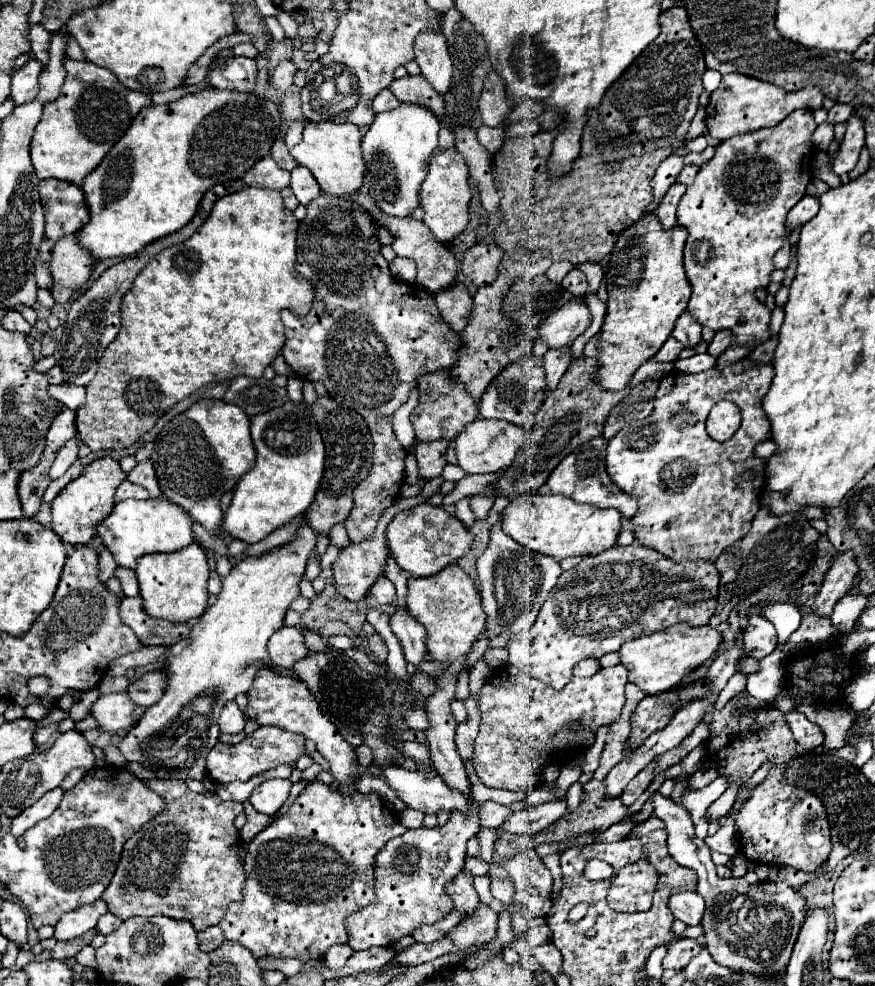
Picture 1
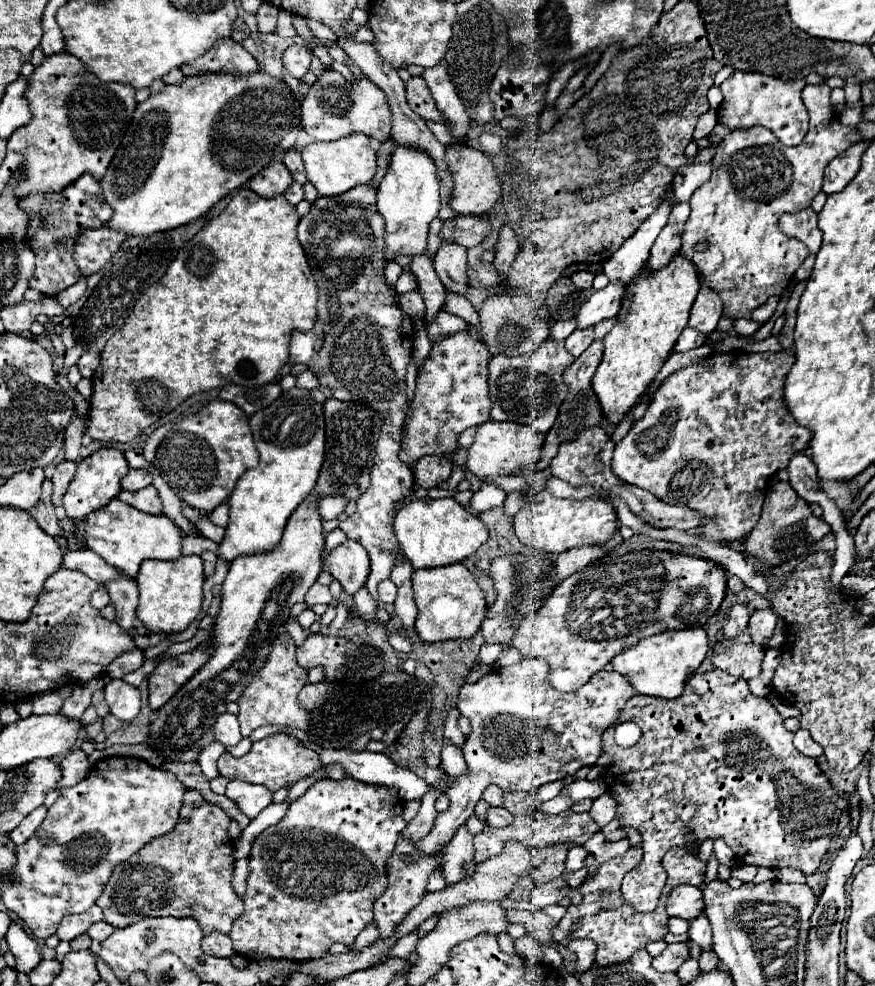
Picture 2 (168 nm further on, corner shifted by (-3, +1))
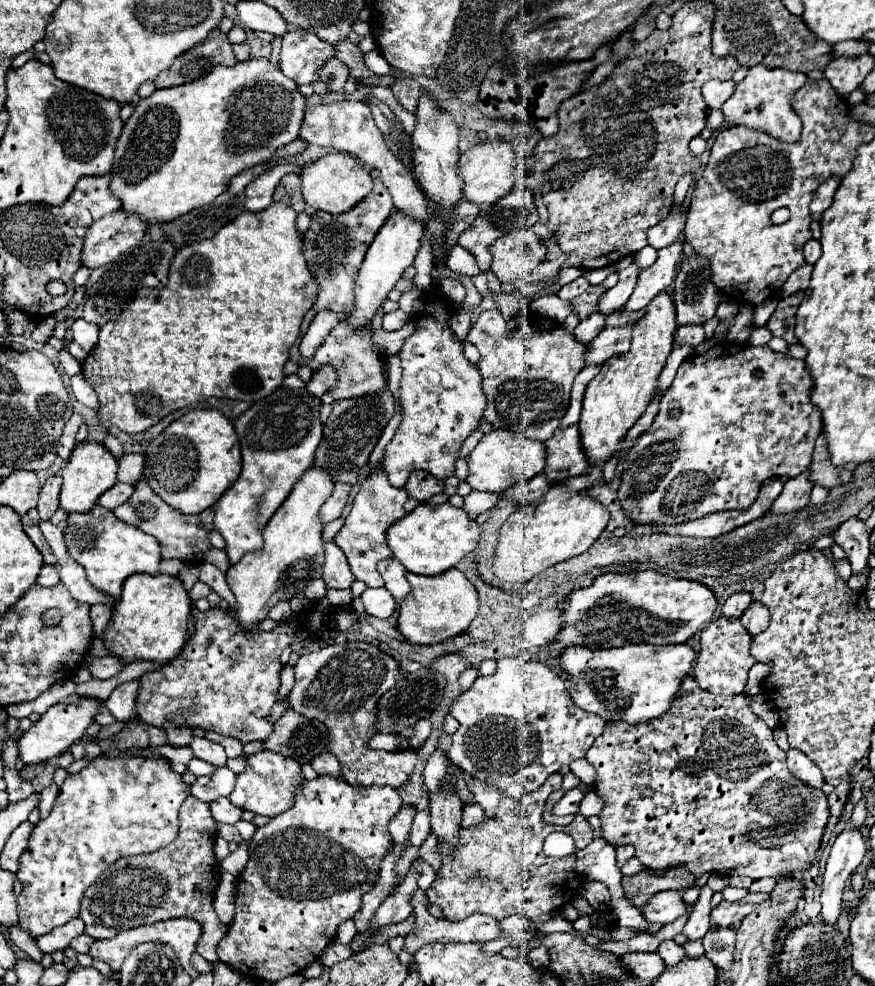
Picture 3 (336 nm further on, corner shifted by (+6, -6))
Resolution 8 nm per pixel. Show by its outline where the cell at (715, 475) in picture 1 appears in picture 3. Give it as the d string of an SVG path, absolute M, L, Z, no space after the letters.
M716 343L702 355L694 355L682 363L678 369L670 389L662 397L660 411L654 419L654 423L648 427L648 431L638 437L634 449L628 455L642 455L632 463L628 469L622 473L622 483L618 489L618 501L622 509L628 513L632 523L636 525L674 525L674 523L684 523L688 519L698 519L702 515L718 513L718 511L728 511L728 509L748 509L754 499L758 497L760 485L770 479L770 477L796 477L800 475L808 465L810 465L810 455L814 453L814 441L822 431L822 417L818 407L810 403L810 371L804 361L788 357L784 353L772 351L768 345L762 347L752 347L752 345L736 345L736 343Z

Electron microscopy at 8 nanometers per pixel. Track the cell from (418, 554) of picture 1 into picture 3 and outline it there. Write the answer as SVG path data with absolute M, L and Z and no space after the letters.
M420 503L414 511L402 517L388 529L388 545L394 557L410 571L418 575L438 575L452 569L462 561L470 551L476 549L480 541L478 523L468 517L464 509L458 509L450 503L432 505Z

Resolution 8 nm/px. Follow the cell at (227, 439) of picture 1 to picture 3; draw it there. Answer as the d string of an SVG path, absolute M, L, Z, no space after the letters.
M194 409L170 423L144 451L144 479L170 507L194 515L212 507L238 479L240 443L232 421L214 409Z

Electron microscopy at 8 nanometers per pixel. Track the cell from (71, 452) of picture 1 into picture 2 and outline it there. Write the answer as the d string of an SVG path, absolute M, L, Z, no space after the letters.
M73 418L65 428L65 460L77 460L81 450L81 438L85 434L85 422L81 418Z

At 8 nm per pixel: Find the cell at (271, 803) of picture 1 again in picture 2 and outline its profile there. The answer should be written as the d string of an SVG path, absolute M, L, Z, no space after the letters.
M229 780L227 782L227 798L235 800L249 818L255 818L263 808L267 808L273 802L273 792L259 786L259 784L247 784L241 780Z

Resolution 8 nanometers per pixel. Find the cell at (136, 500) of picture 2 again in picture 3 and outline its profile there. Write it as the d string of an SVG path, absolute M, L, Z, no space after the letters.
M146 479L138 481L134 487L134 493L130 495L130 499L126 503L122 503L120 507L114 509L114 515L120 521L126 521L128 525L134 525L138 529L142 529L144 533L152 535L158 539L160 547L162 547L162 559L180 559L182 563L188 565L198 565L204 561L204 555L212 549L208 533L212 531L212 517L214 517L214 509L196 513L196 515L184 515L178 509L168 507L146 483Z

